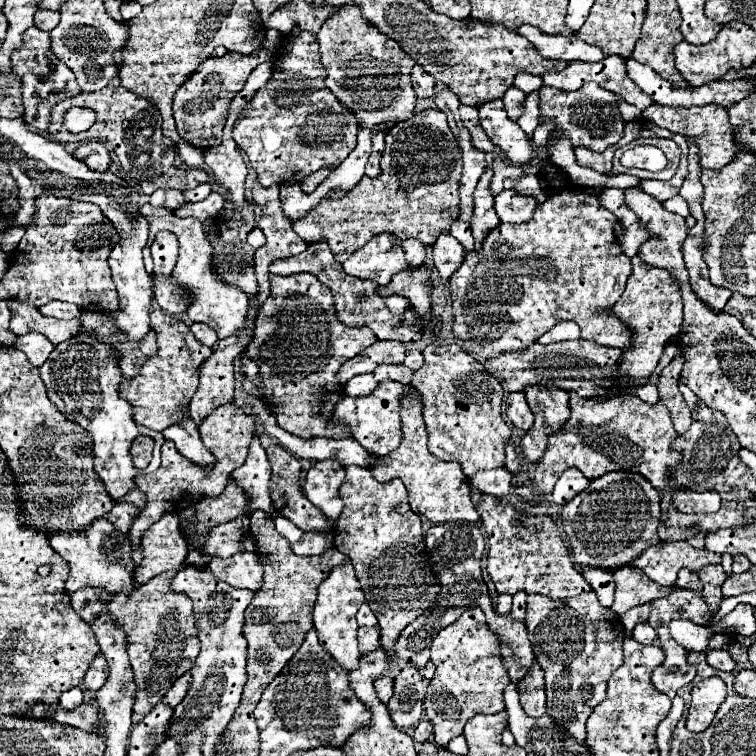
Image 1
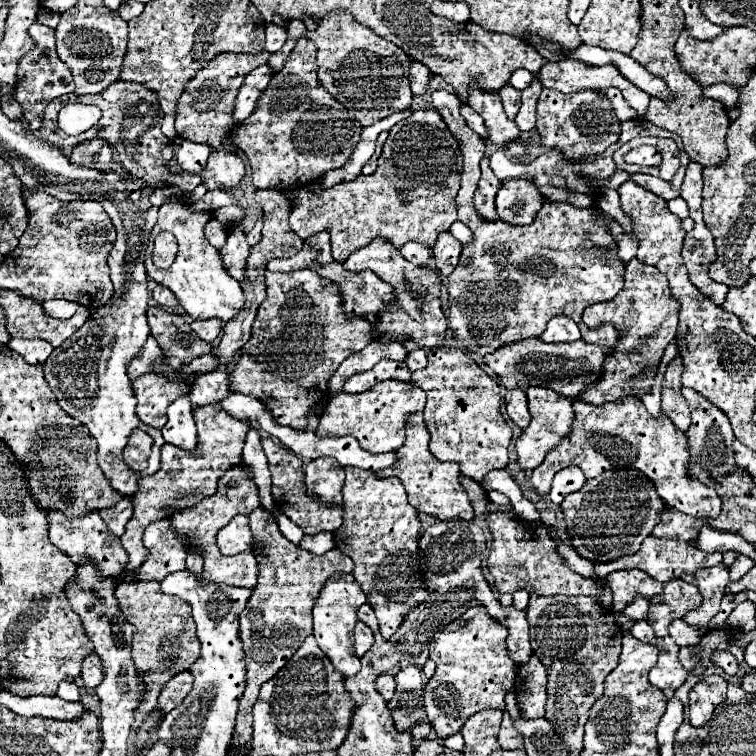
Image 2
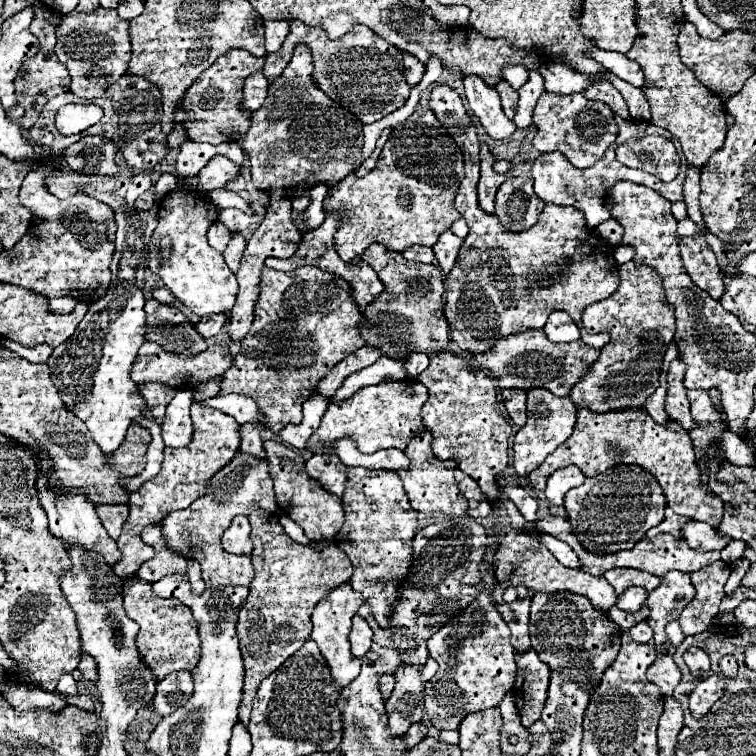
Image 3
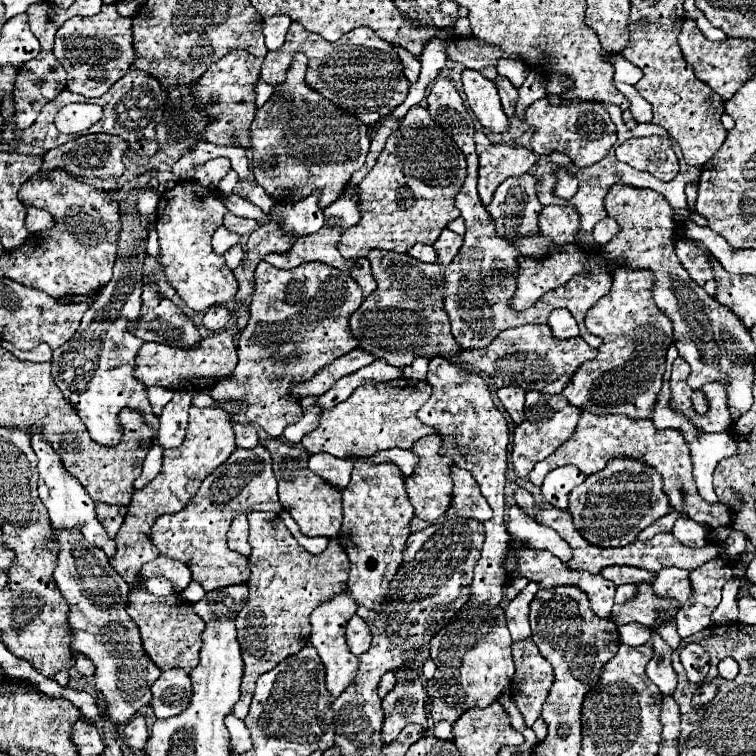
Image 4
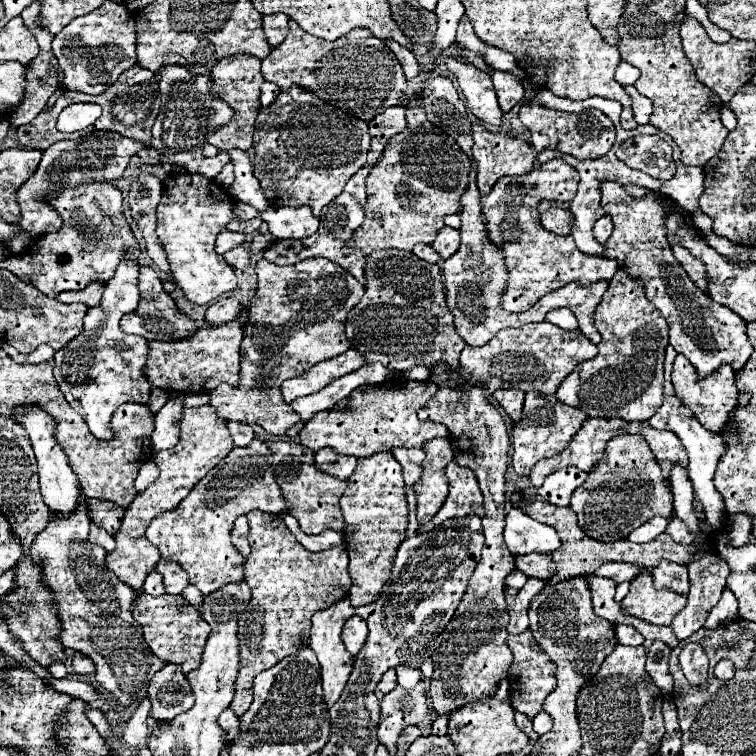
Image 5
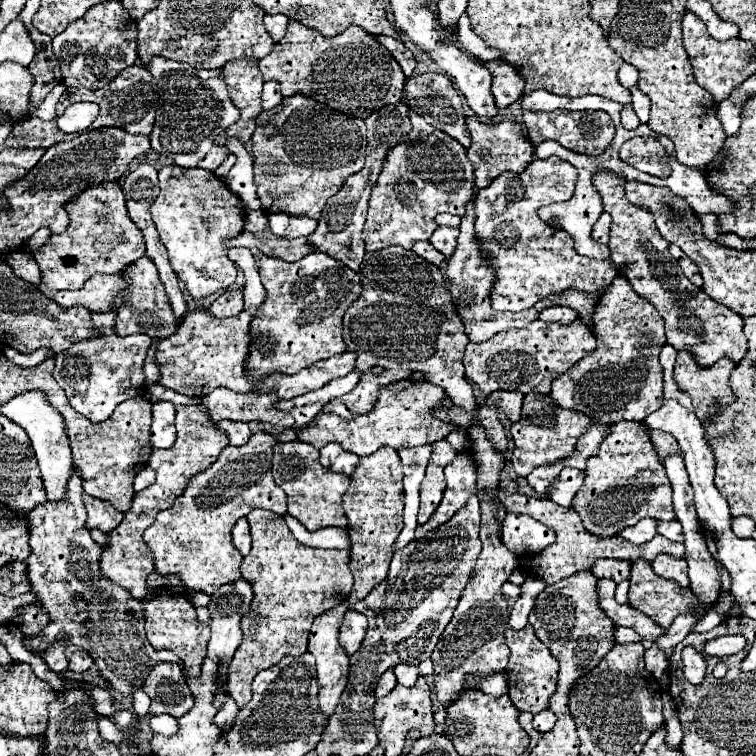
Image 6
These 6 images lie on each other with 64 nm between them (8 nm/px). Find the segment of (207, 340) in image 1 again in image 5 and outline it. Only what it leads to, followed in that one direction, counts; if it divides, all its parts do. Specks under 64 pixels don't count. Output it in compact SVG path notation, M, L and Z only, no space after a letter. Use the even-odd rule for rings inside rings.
M220 298L216 300L208 310L206 310L206 322L210 326L220 326L220 324L228 324L230 320L234 320L240 312L240 302L236 298Z

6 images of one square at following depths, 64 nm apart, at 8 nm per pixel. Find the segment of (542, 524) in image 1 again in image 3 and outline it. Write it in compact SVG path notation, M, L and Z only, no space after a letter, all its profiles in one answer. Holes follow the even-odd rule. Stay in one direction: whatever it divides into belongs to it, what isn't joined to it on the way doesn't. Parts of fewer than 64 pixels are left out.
M504 526L502 534L498 536L498 548L494 552L494 574L496 580L500 580L502 588L510 588L510 586L526 586L528 590L534 592L544 592L544 594L552 594L552 592L576 592L576 594L584 594L596 610L600 610L602 614L608 613L608 610L615 605L616 595L614 588L608 584L608 580L604 576L592 576L586 574L582 570L572 570L562 566L554 554L544 548L544 544L540 544L540 536L538 532L516 532L510 526Z

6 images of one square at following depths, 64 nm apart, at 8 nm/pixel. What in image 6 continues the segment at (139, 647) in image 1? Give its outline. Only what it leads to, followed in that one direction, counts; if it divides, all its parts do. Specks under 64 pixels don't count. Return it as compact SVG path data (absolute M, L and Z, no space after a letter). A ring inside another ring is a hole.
M148 596L142 600L146 636L152 648L172 650L184 666L186 676L200 676L202 662L206 658L206 642L210 638L210 626L198 622L194 606L184 596Z

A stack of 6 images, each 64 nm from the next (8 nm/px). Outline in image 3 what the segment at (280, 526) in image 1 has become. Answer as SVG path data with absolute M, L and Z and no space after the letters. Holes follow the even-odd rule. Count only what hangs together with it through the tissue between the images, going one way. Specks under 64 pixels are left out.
M280 514L280 524L282 524L282 528L284 528L284 532L294 540L294 542L300 542L300 544L304 544L304 546L308 546L310 544L310 540L304 536L304 532L302 532L302 528L298 528L286 514Z

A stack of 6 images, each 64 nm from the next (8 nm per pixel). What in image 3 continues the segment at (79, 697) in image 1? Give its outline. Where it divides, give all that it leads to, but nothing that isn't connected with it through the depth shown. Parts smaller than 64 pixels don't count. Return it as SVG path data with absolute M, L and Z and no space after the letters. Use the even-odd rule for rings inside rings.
M64 674L64 676L62 676L62 680L58 682L56 692L66 694L66 696L76 696L76 694L78 694L78 690L76 690L76 680L72 678L72 674Z

